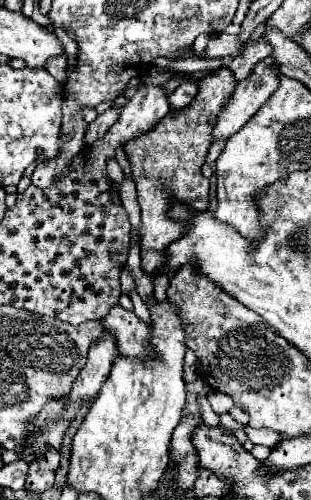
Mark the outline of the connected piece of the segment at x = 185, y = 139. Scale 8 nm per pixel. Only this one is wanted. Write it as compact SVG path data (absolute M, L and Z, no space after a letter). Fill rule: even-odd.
M218 69L208 73L198 81L198 95L194 101L180 111L170 111L154 129L142 133L124 145L128 161L132 165L132 175L138 187L138 203L142 209L142 225L140 225L140 253L142 253L142 269L152 273L162 267L162 249L176 241L186 231L186 225L170 225L170 217L166 217L168 207L164 207L164 189L174 193L174 197L196 211L208 209L208 179L202 177L202 163L206 159L210 141L210 129L214 127L214 117L218 117L218 109L226 103L230 93L234 91L234 75L230 69Z

